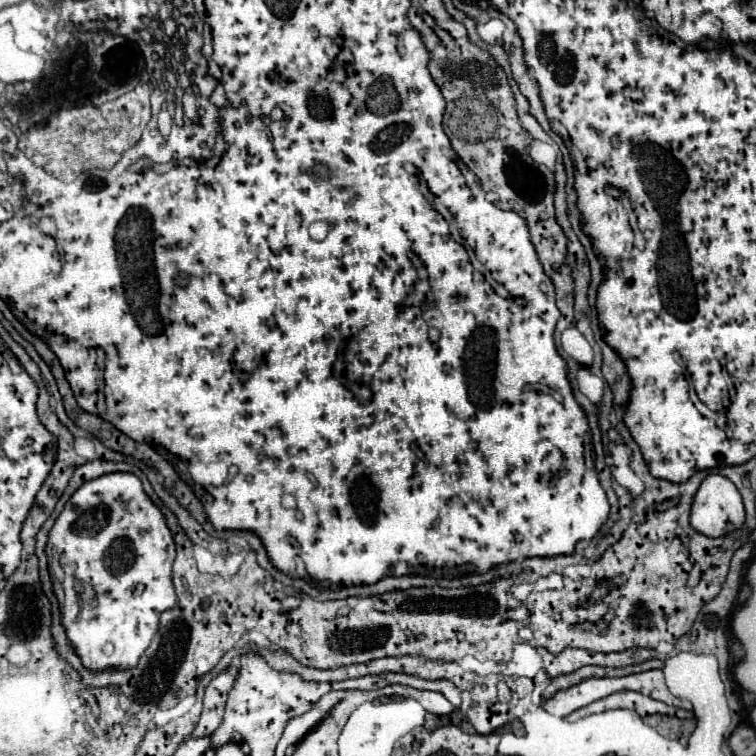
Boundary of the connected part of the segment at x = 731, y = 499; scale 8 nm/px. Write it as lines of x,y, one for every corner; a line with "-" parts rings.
709,474
695,494
691,526
709,538
719,538
739,530
743,522
745,510
735,484
721,474

